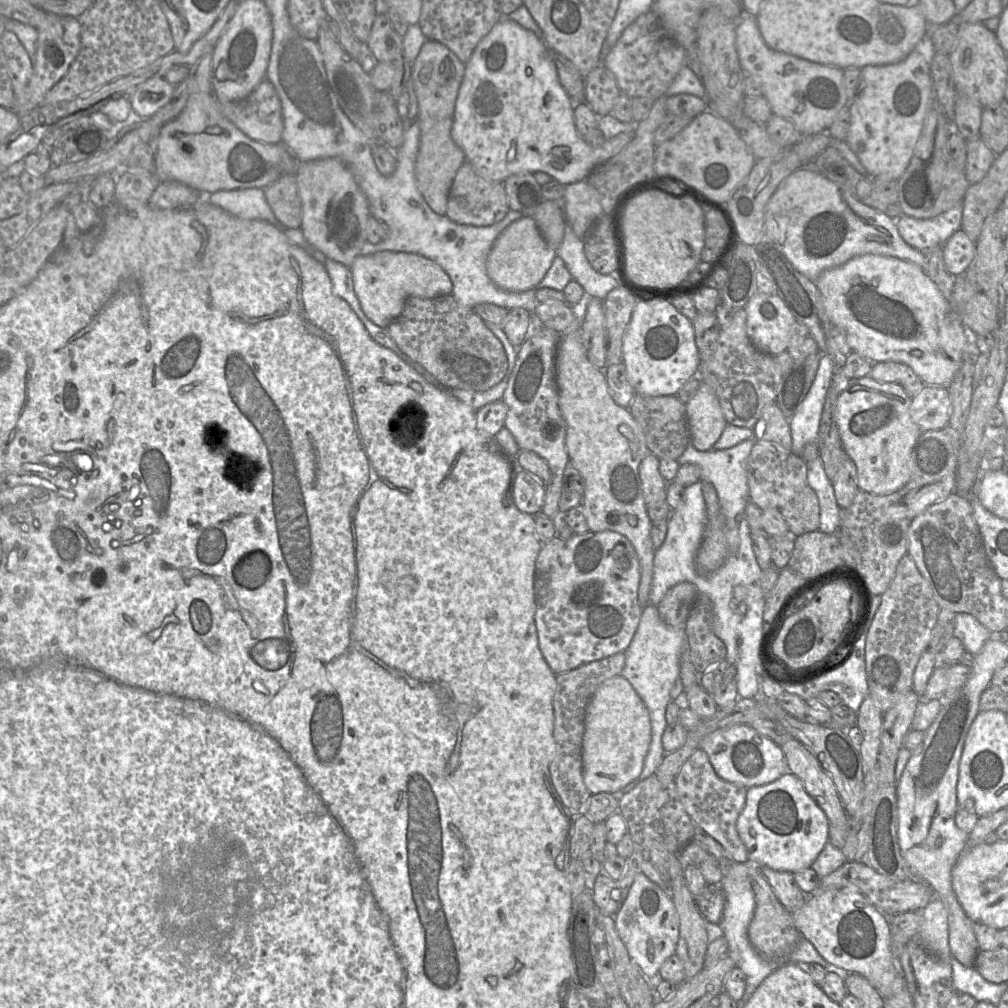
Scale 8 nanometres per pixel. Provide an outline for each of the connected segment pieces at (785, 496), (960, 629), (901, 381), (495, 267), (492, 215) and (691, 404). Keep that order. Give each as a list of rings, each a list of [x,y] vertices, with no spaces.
[[[757,440],[754,443],[747,458],[746,472],[749,499],[762,511],[768,508],[780,509],[807,485],[807,462],[801,455],[771,441]]]
[[[955,613],[954,637],[961,640],[966,651],[977,655],[991,638],[991,631],[968,613]]]
[[[874,362],[870,376],[879,382],[890,382],[901,385],[911,397],[918,394],[926,386],[911,367],[900,362]]]
[[[525,216],[513,221],[498,236],[485,261],[486,273],[497,287],[508,292],[524,292],[541,282],[555,256],[556,250],[548,245],[534,218]]]
[[[464,162],[451,185],[445,215],[455,223],[480,227],[501,221],[508,212],[504,183],[485,180],[476,173],[469,162]]]
[[[701,382],[693,398],[686,403],[690,443],[699,451],[709,451],[728,424],[712,387]]]

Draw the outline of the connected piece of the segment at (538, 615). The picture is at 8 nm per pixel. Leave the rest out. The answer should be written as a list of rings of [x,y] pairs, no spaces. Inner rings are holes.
[[[603,530],[599,532],[590,532],[584,534],[574,534],[570,539],[563,540],[554,537],[547,543],[543,544],[535,563],[534,572],[534,592],[535,592],[535,626],[538,635],[539,649],[543,658],[551,671],[558,675],[572,669],[575,669],[583,664],[600,660],[619,652],[625,652],[630,645],[632,638],[638,628],[639,621],[642,614],[642,608],[638,601],[638,589],[640,584],[641,574],[639,569],[639,562],[636,552],[630,541],[622,534]]]

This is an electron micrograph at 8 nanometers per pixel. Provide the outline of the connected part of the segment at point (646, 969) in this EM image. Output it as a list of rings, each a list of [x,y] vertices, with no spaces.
[[[638,873],[614,919],[619,936],[640,971],[647,978],[658,976],[665,960],[675,954],[679,939],[679,916],[668,891]]]

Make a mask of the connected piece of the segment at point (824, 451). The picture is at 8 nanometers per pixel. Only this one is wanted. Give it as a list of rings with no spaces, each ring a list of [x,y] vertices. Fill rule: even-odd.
[[[830,386],[820,420],[817,446],[825,473],[833,483],[837,504],[845,509],[851,505],[859,488],[856,465],[844,449],[835,421],[835,406],[839,394]]]

